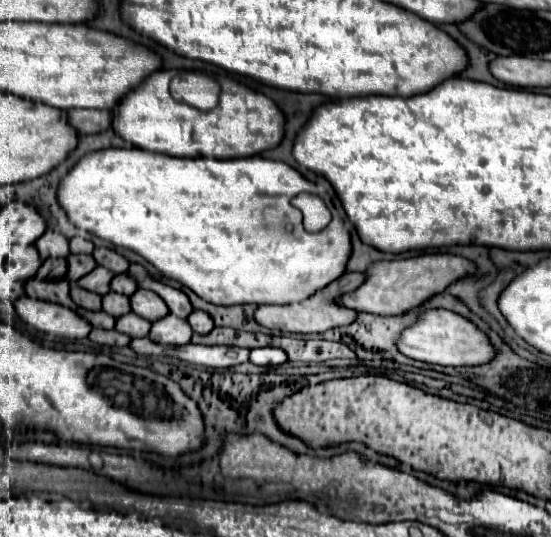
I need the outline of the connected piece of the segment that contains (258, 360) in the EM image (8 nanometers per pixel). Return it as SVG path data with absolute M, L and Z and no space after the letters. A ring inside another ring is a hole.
M254 348L250 350L250 362L256 366L278 366L286 362L286 352L282 348Z

